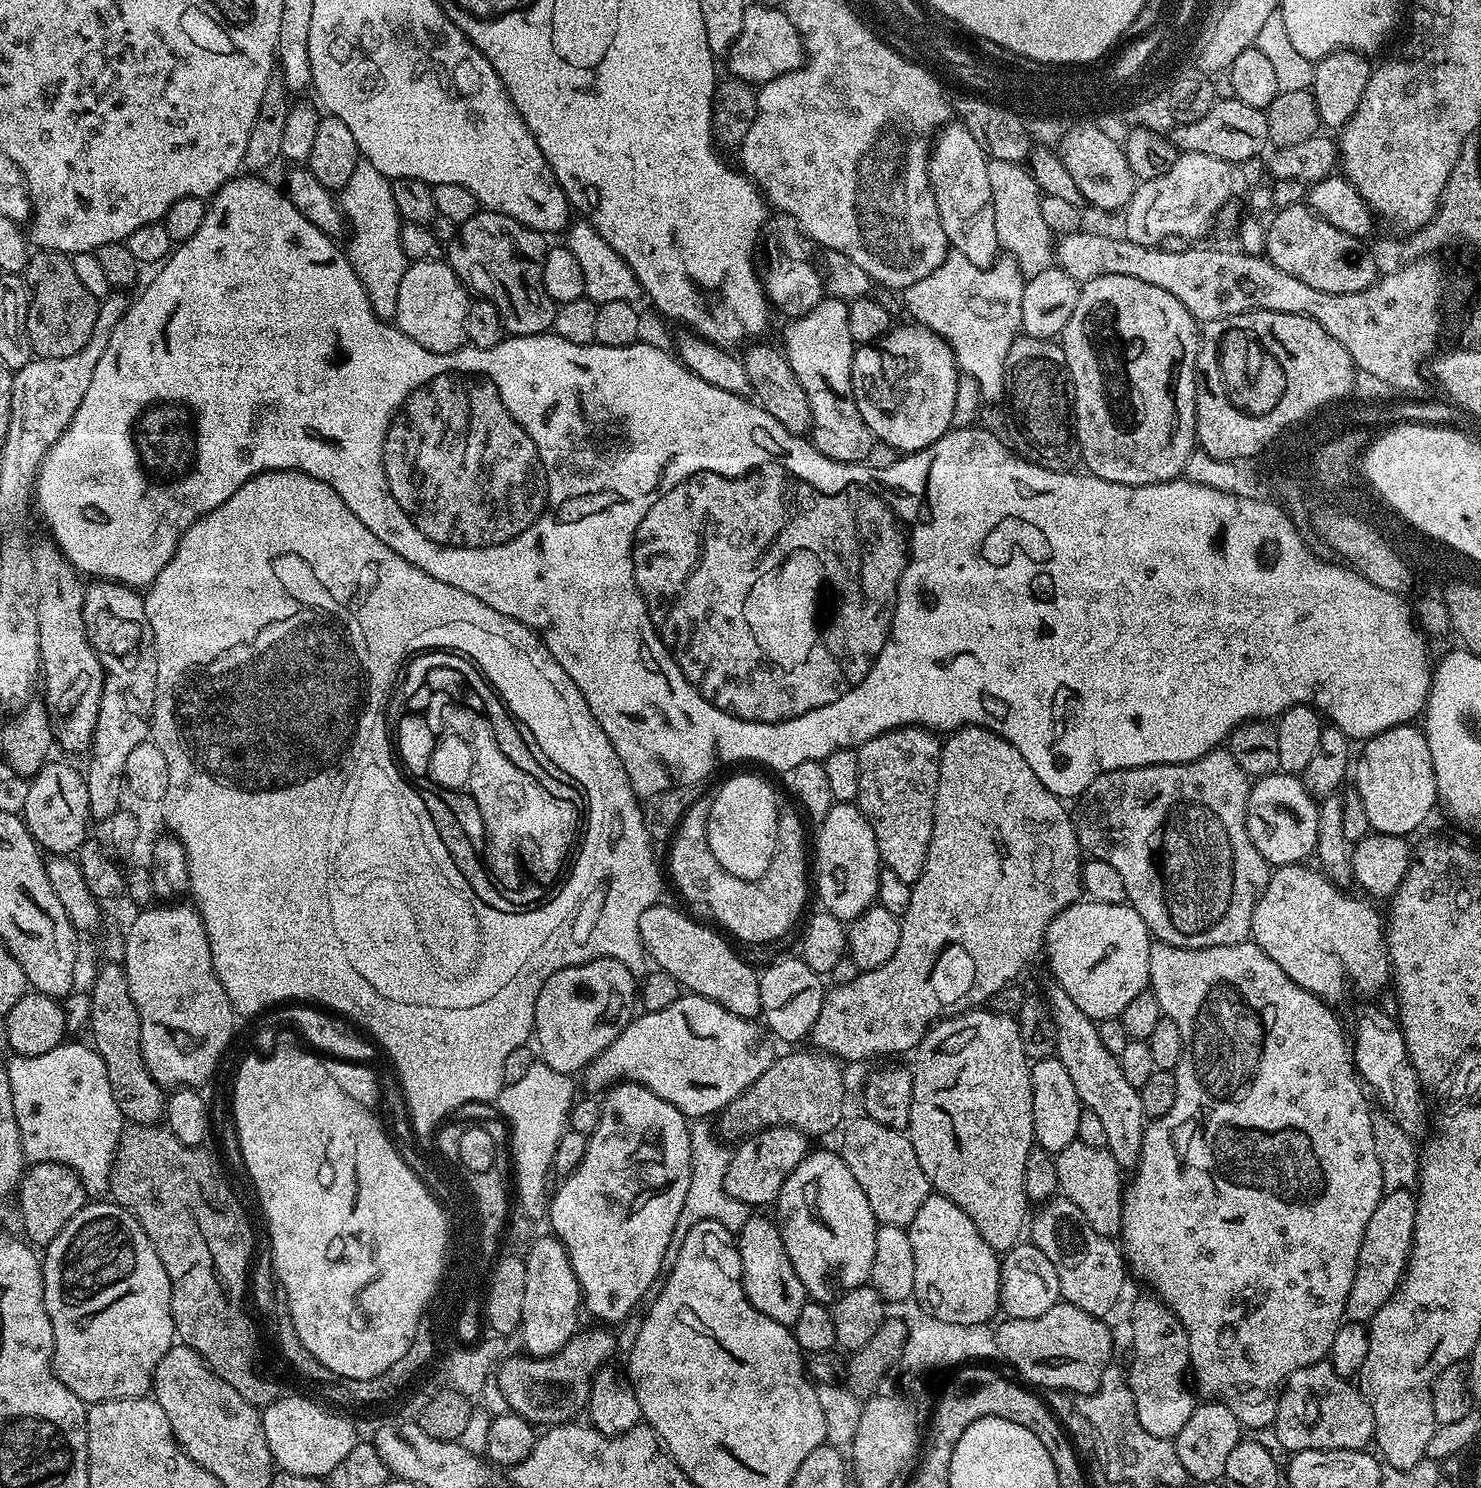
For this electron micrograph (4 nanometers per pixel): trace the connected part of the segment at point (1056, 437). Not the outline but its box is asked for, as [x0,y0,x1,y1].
[1004,335,1081,471]

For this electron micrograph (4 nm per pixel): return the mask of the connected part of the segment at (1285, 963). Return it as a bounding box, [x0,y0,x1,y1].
[1251,863,1390,1002]

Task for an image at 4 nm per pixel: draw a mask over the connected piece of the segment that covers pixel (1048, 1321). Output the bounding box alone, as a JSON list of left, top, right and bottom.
[995,1302,1112,1394]

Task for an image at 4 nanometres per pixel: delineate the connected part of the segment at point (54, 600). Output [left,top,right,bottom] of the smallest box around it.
[32,538,104,753]

